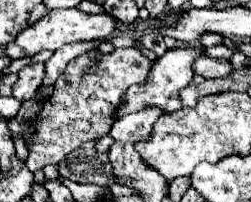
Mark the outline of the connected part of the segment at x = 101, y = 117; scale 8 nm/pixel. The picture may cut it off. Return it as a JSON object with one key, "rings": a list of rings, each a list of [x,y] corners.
{"rings":[[[132,47],[114,49],[108,55],[100,55],[94,49],[70,61],[54,85],[52,97],[42,103],[42,111],[32,119],[36,135],[32,143],[28,143],[28,169],[38,171],[44,165],[60,163],[72,149],[80,147],[84,141],[100,139],[102,135],[110,133],[110,127],[116,121],[114,115],[124,103],[126,89],[134,83],[144,83],[150,69],[152,61]]]}

